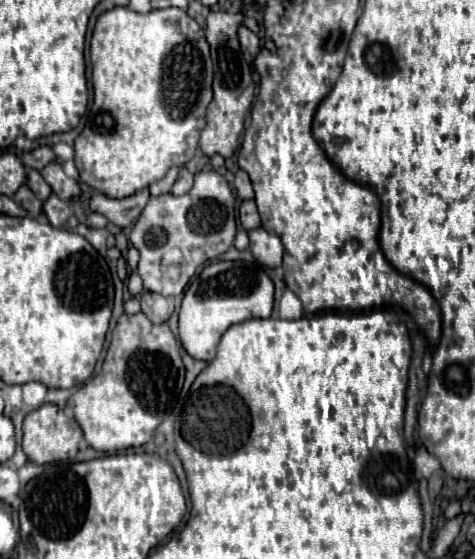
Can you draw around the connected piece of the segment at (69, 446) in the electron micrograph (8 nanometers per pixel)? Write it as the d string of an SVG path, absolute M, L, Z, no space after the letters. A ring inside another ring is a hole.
M43 404L31 414L27 414L23 422L23 452L29 460L37 464L49 464L59 460L73 460L77 454L77 446L83 440L83 430L63 408L55 404Z

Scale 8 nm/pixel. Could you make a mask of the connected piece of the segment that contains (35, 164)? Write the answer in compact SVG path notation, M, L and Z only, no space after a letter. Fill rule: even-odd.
M39 146L39 148L31 150L31 152L25 152L25 154L21 156L21 160L23 160L23 166L25 166L25 168L43 170L49 162L55 160L55 152L53 152L49 146Z

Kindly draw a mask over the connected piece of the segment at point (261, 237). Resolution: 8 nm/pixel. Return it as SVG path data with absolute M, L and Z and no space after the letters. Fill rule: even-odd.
M255 228L249 232L249 240L251 240L249 250L255 256L255 260L259 260L267 268L281 266L281 260L283 260L281 238L277 238L275 234L269 234L263 228Z

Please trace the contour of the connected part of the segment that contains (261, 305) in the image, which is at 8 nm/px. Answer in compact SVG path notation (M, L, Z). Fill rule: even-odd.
M215 262L211 266L207 266L187 288L181 310L179 310L179 338L183 348L187 350L189 356L197 358L197 360L205 360L211 362L215 358L215 350L217 344L221 340L221 336L225 334L225 330L231 324L239 324L251 318L269 318L273 310L273 282L271 278L265 274L263 266L259 262Z

